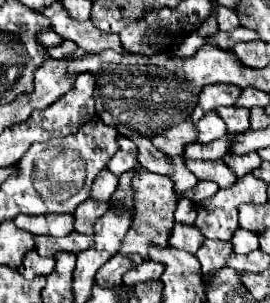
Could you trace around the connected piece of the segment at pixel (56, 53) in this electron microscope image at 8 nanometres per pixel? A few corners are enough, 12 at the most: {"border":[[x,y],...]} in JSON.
{"border":[[70,40],[47,48],[55,59],[72,57],[78,46]]}

